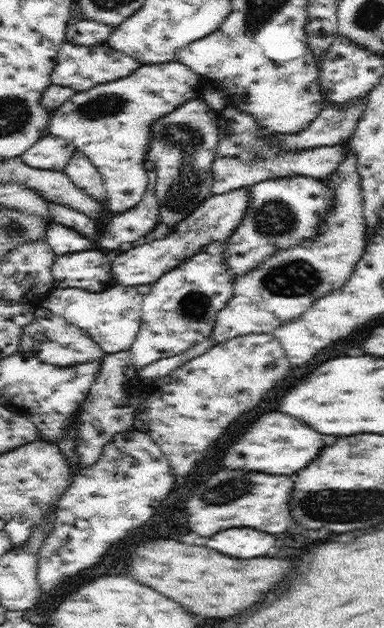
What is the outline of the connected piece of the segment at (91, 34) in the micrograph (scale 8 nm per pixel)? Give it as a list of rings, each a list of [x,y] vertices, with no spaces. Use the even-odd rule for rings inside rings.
[[[82,19],[82,21],[70,25],[68,43],[94,47],[94,45],[106,43],[114,35],[116,29],[118,29],[116,25],[108,25],[108,23],[94,21],[94,19]]]

